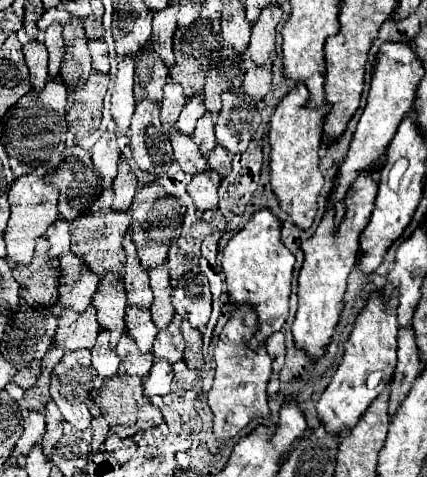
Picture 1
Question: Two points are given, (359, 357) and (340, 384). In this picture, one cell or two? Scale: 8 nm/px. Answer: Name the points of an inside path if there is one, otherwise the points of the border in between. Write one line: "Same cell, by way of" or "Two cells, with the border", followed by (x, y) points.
Same cell, by way of (338, 381)

